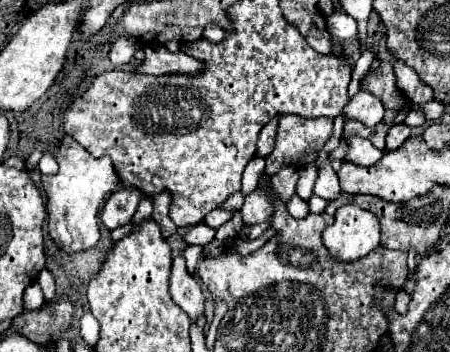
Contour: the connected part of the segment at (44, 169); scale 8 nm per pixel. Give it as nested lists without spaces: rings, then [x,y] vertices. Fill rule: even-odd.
[[[43,154],[41,162],[39,162],[39,170],[43,176],[49,176],[49,174],[57,174],[57,162],[53,158],[53,154]]]

